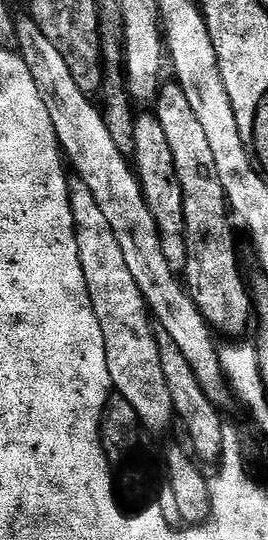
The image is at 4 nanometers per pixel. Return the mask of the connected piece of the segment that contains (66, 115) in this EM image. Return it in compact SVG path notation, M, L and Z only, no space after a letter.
M32 17L18 18L16 50L27 61L27 69L31 73L32 79L35 80L35 85L39 88L39 94L43 96L43 105L47 105L47 113L51 113L51 125L55 125L57 140L61 142L61 149L68 166L72 170L74 167L77 170L76 178L83 180L91 189L91 193L95 193L95 201L99 201L99 209L103 209L103 214L107 216L107 222L111 224L111 230L115 232L115 238L119 240L119 245L123 249L127 269L131 269L131 277L135 277L145 298L145 304L149 306L150 316L155 320L156 326L165 335L171 337L171 341L175 341L175 345L179 345L183 357L187 357L191 369L195 369L195 377L199 377L199 385L203 385L203 393L207 393L207 397L213 403L224 404L224 399L230 398L231 392L221 368L218 344L213 344L214 334L211 332L209 323L203 317L203 313L199 313L195 301L190 297L178 272L173 271L171 265L167 265L167 257L163 257L159 229L155 225L155 217L151 217L151 209L147 209L141 182L137 180L136 170L131 166L130 160L111 138L111 129L107 129L102 108L98 104L96 107L93 104L94 100L85 95L83 89L79 89L79 85L75 85L75 77L71 77L71 69L67 69L67 61L63 61L59 49L55 49L55 45L51 45L51 41L47 41L43 29L39 29L39 25Z

